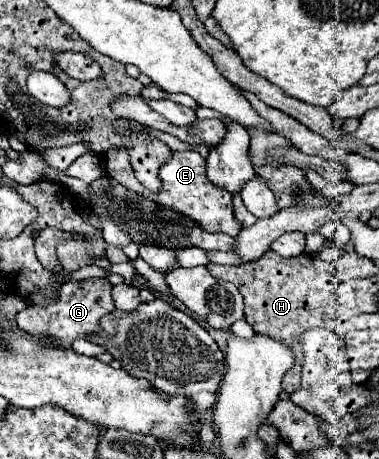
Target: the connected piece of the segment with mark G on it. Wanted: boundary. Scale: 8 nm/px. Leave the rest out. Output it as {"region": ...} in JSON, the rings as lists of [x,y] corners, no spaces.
{"region":[[[84,279],[84,281],[68,281],[60,287],[60,301],[54,305],[38,305],[26,307],[16,315],[16,323],[28,335],[44,335],[48,339],[56,339],[62,347],[72,347],[74,339],[92,341],[94,335],[102,331],[100,319],[112,313],[116,307],[110,297],[112,285],[108,279]]]}

